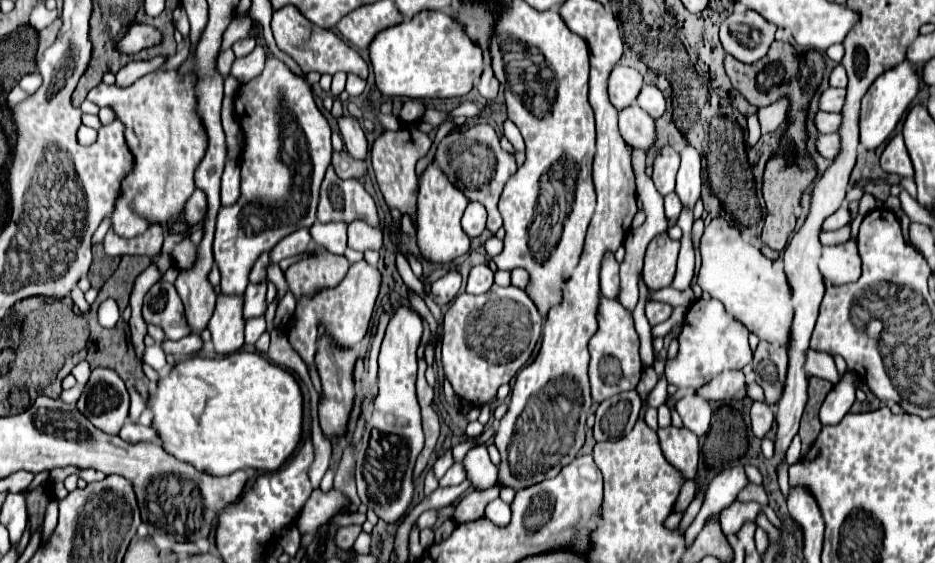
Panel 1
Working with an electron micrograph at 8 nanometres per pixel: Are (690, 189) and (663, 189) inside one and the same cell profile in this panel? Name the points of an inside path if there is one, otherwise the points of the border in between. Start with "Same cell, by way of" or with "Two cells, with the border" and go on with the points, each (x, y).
Two cells, with the border (675, 192), (677, 170), (679, 170), (681, 165), (681, 157), (679, 154), (678, 147)

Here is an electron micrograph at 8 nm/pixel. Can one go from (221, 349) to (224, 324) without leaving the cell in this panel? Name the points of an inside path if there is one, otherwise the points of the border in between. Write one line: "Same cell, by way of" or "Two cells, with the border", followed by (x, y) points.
Same cell, by way of (218, 335)

